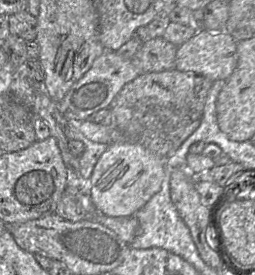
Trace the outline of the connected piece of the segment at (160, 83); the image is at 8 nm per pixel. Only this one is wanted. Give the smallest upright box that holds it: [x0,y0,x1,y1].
[109,68,213,158]

